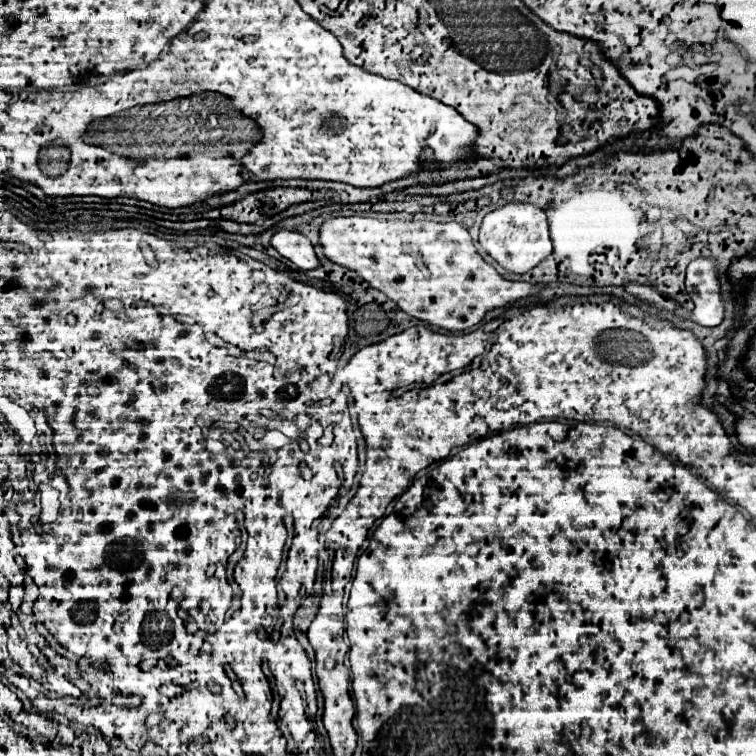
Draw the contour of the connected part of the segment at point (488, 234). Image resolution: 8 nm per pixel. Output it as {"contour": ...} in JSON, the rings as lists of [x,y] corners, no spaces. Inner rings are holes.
{"contour":[[[509,202],[483,218],[479,244],[505,270],[531,270],[539,264],[539,260],[545,260],[553,250],[545,212],[533,204],[519,202]]]}

